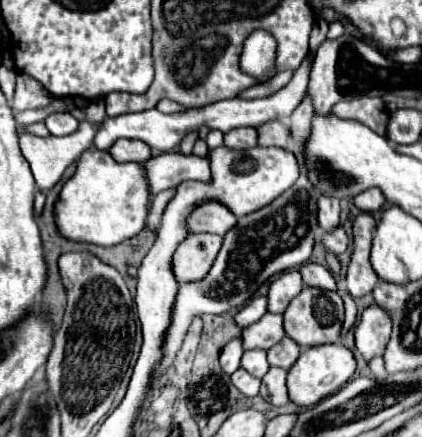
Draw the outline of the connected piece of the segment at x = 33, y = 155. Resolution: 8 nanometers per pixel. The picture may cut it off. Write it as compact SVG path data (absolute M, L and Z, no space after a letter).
M94 100L86 108L86 120L80 122L78 132L74 132L70 138L36 138L32 134L22 134L20 136L20 150L22 150L22 156L26 158L26 162L30 164L30 170L34 174L34 178L36 178L38 190L48 192L48 190L52 190L60 182L64 170L72 162L76 162L82 152L86 152L92 146L92 140L94 140L94 136L98 132L98 126L104 122L104 118L106 118L104 100Z

